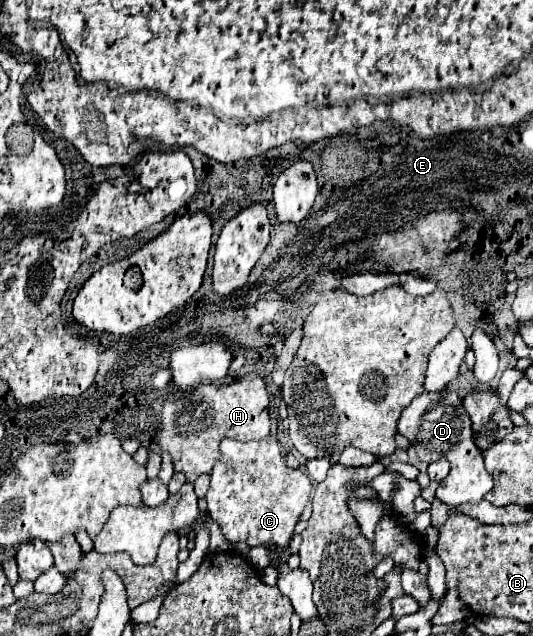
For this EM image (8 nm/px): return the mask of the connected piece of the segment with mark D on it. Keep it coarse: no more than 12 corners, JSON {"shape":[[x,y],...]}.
{"shape":[[455,392],[415,398],[399,434],[423,462],[449,460],[437,498],[451,510],[493,488]]}

